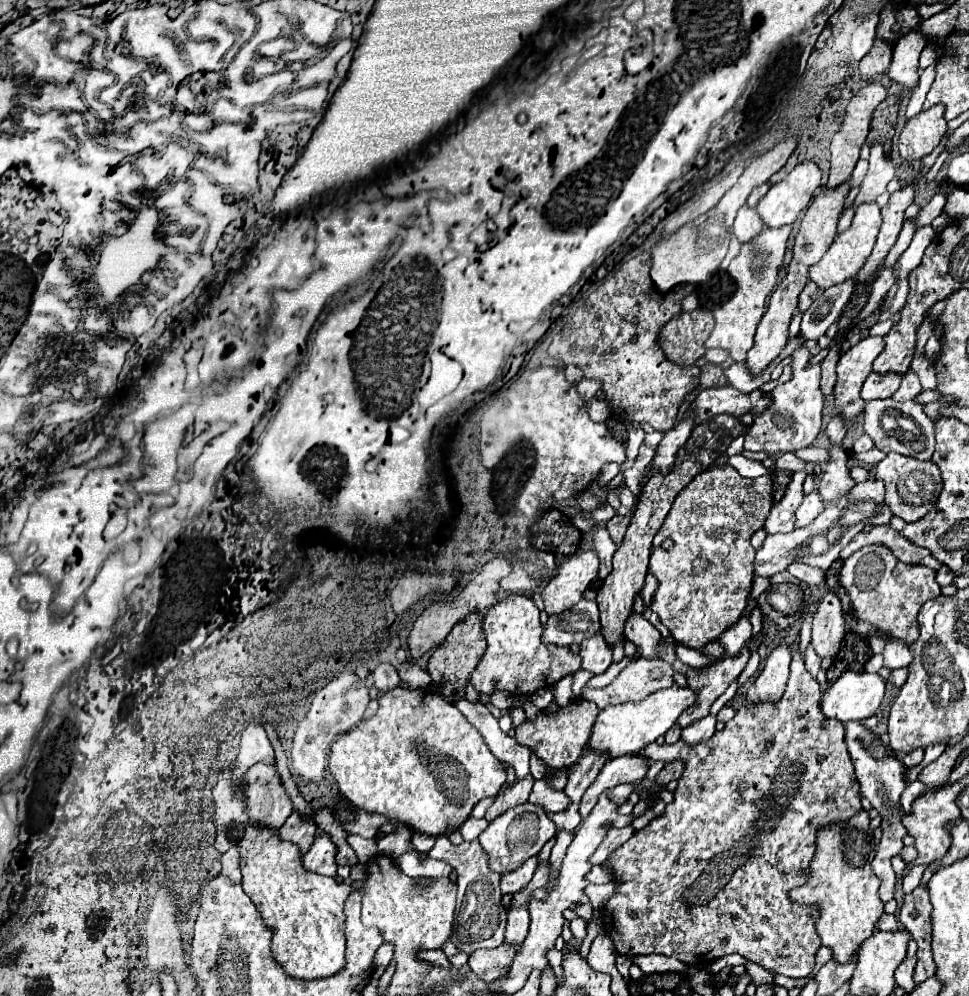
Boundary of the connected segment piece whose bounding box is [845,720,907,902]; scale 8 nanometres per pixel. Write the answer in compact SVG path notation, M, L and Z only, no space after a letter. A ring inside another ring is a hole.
M849 720L845 722L845 742L847 742L847 748L849 748L849 756L855 764L855 774L857 774L857 780L861 784L861 794L863 798L867 798L871 802L871 806L879 812L881 816L881 842L879 842L879 850L873 858L873 872L881 878L881 888L879 888L879 896L883 902L891 900L893 898L893 890L895 890L895 872L893 872L893 866L891 866L891 858L893 856L899 856L901 850L903 850L903 836L907 834L905 826L901 824L901 816L903 816L903 808L899 804L899 798L903 794L903 790L907 788L907 768L903 766L903 762L895 756L895 754L885 754L883 758L873 758L869 754L869 750L863 746L863 744L881 744L881 738L871 732L867 726L863 726L861 720Z

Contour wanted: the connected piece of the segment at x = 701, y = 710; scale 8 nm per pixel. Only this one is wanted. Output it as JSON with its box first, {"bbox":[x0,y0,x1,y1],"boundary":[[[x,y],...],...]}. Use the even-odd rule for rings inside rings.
{"bbox":[673,640,751,728],"boundary":[[[747,640],[745,648],[737,654],[737,656],[729,656],[725,660],[719,660],[719,662],[713,662],[711,666],[705,666],[701,670],[697,668],[689,668],[687,664],[683,662],[677,662],[673,664],[673,668],[681,674],[687,676],[687,682],[689,682],[689,688],[693,692],[697,692],[697,700],[693,706],[689,706],[679,718],[677,718],[677,724],[681,728],[693,724],[695,720],[699,718],[705,718],[709,714],[709,708],[711,704],[727,690],[727,686],[731,682],[735,682],[739,678],[739,674],[743,672],[743,668],[747,666],[749,662],[749,656],[751,656],[751,650],[749,650],[749,644],[751,640]]]}

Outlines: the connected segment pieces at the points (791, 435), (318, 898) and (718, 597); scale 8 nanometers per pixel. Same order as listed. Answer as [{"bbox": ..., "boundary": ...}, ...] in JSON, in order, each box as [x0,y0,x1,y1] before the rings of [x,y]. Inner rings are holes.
[{"bbox":[745,346,823,454],"boundary":[[[799,346],[793,352],[793,380],[777,384],[771,392],[773,396],[773,406],[763,412],[761,416],[755,416],[749,432],[745,434],[745,450],[765,450],[769,454],[779,454],[779,452],[791,452],[791,450],[799,450],[799,448],[807,448],[813,444],[819,428],[821,428],[821,412],[823,412],[823,394],[819,388],[819,380],[821,380],[821,364],[809,364],[811,362],[811,352],[807,346]]]},{"bbox":[241,824,366,980],"boundary":[[[249,824],[249,832],[241,836],[241,886],[253,900],[265,926],[273,932],[271,956],[277,964],[297,980],[321,980],[345,968],[345,914],[343,902],[356,887],[365,887],[366,880],[350,885],[339,884],[335,878],[325,878],[305,872],[301,854],[295,844],[279,840],[267,828]]]},{"bbox":[649,464,771,650],"boundary":[[[731,464],[709,466],[707,470],[697,474],[685,490],[677,494],[669,514],[665,516],[663,526],[653,538],[649,574],[659,580],[651,610],[661,618],[661,622],[669,628],[669,632],[679,644],[701,650],[705,644],[717,640],[731,624],[741,618],[743,610],[747,608],[753,582],[755,548],[749,544],[749,538],[753,536],[753,532],[763,528],[771,504],[771,474],[751,480],[743,478]]]}]

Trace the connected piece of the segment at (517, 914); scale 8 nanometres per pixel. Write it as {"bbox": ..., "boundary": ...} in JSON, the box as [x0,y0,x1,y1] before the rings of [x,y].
{"bbox":[505,906,529,948],"boundary":[[[523,906],[519,910],[515,910],[515,908],[509,910],[507,912],[507,928],[505,928],[505,944],[519,948],[527,936],[527,928],[529,928],[527,906]]]}

